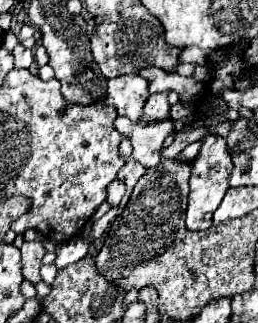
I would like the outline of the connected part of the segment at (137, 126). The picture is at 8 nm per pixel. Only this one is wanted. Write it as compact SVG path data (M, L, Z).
M118 117L114 127L122 135L130 135L134 147L134 159L144 167L156 167L160 161L160 151L164 147L164 139L174 133L172 119L162 121L130 121L128 117Z

